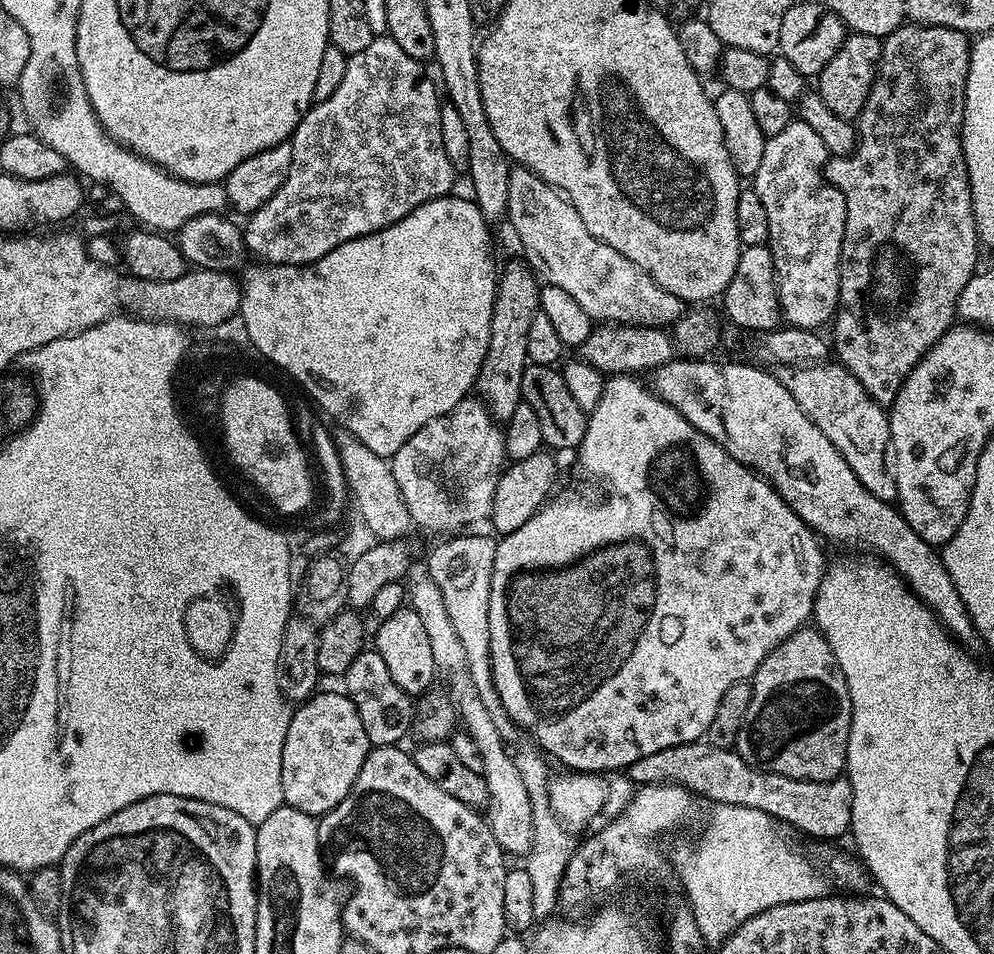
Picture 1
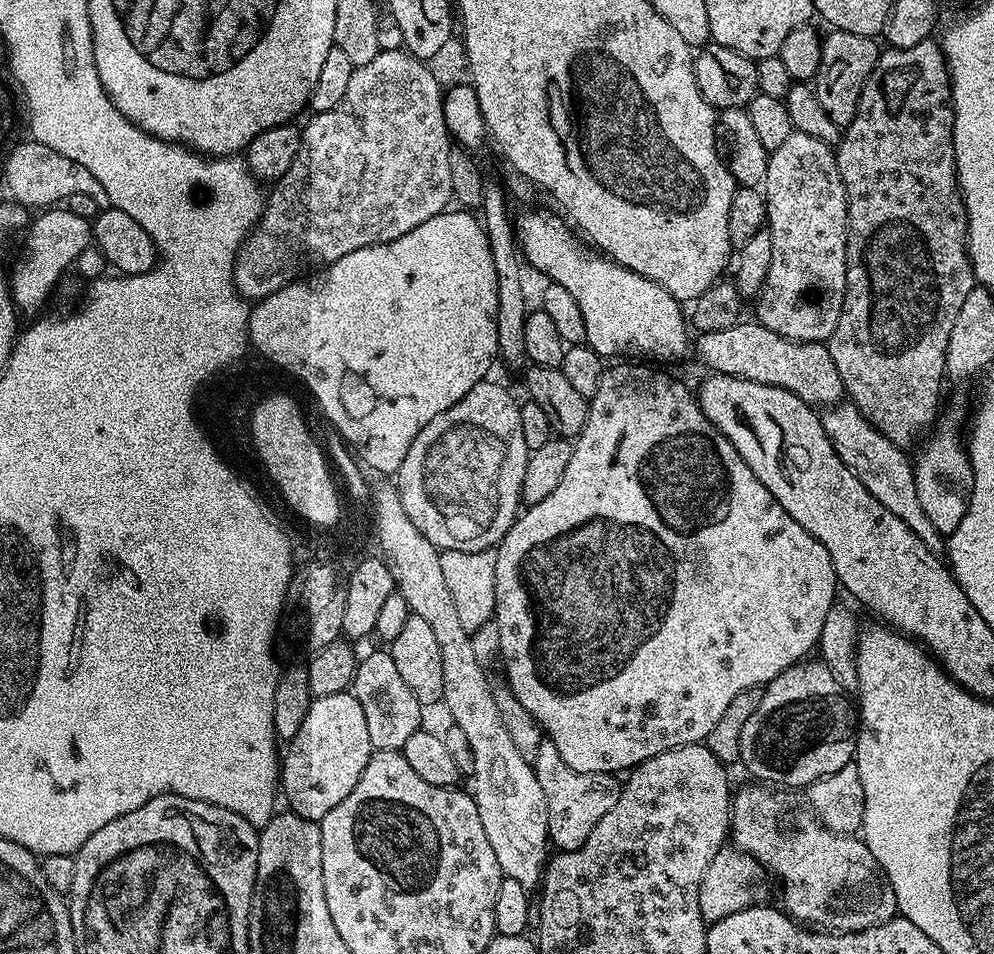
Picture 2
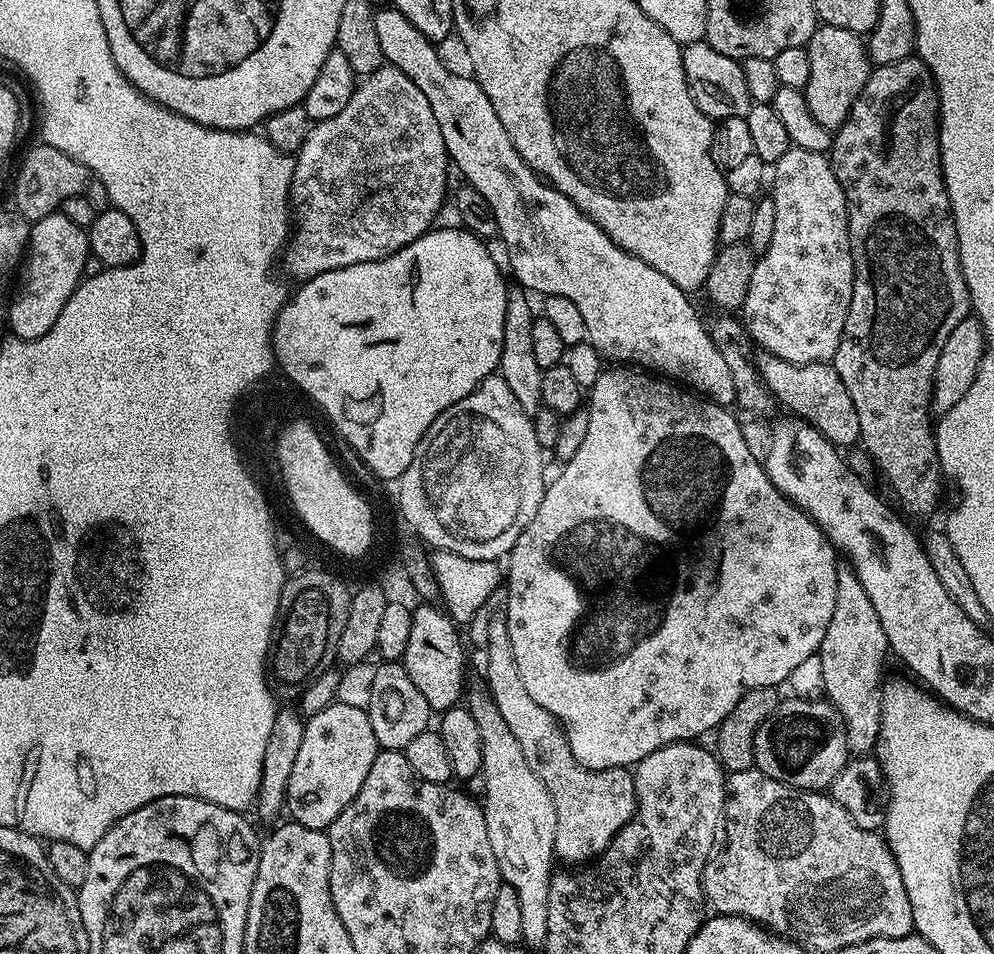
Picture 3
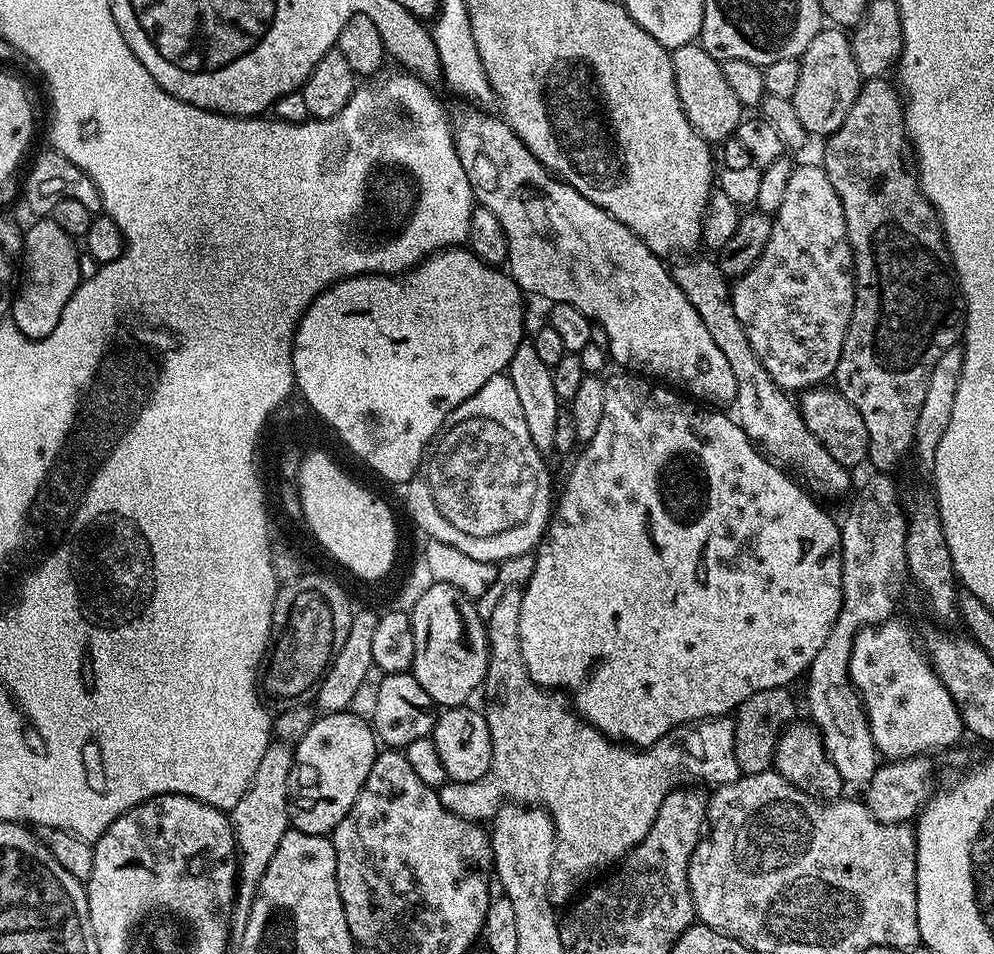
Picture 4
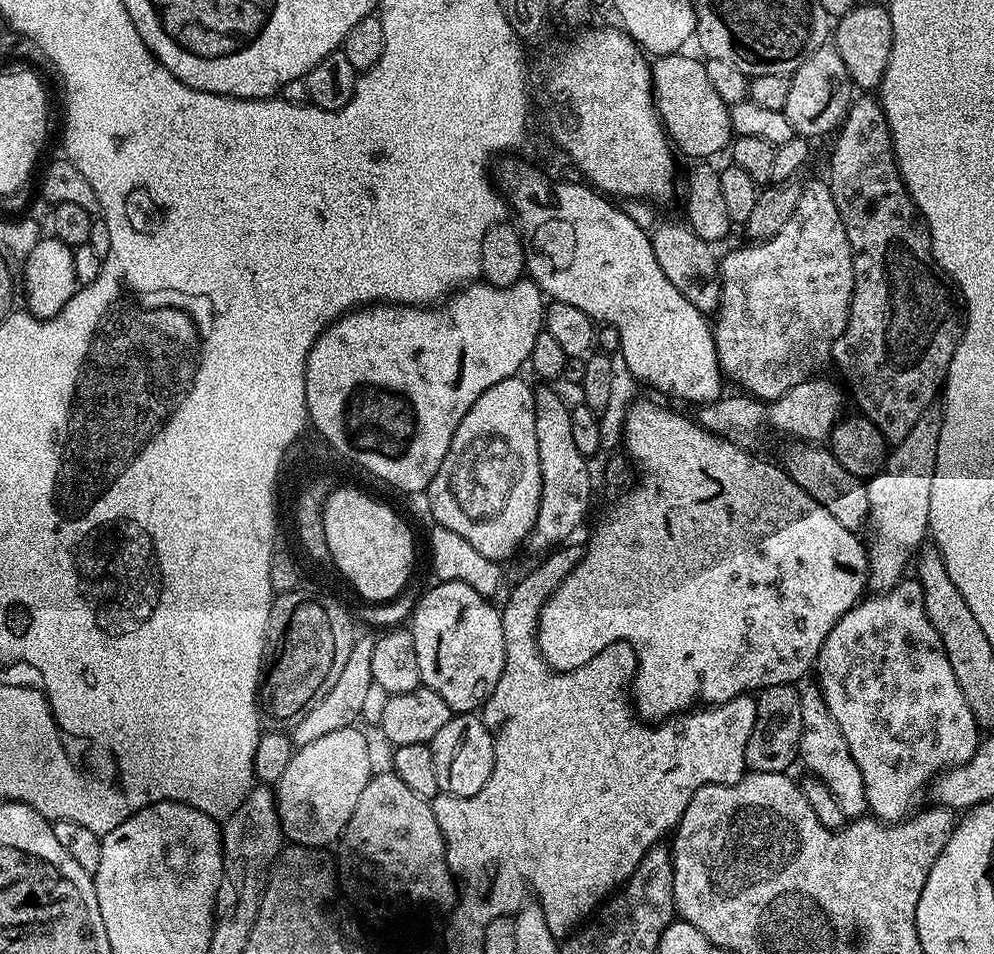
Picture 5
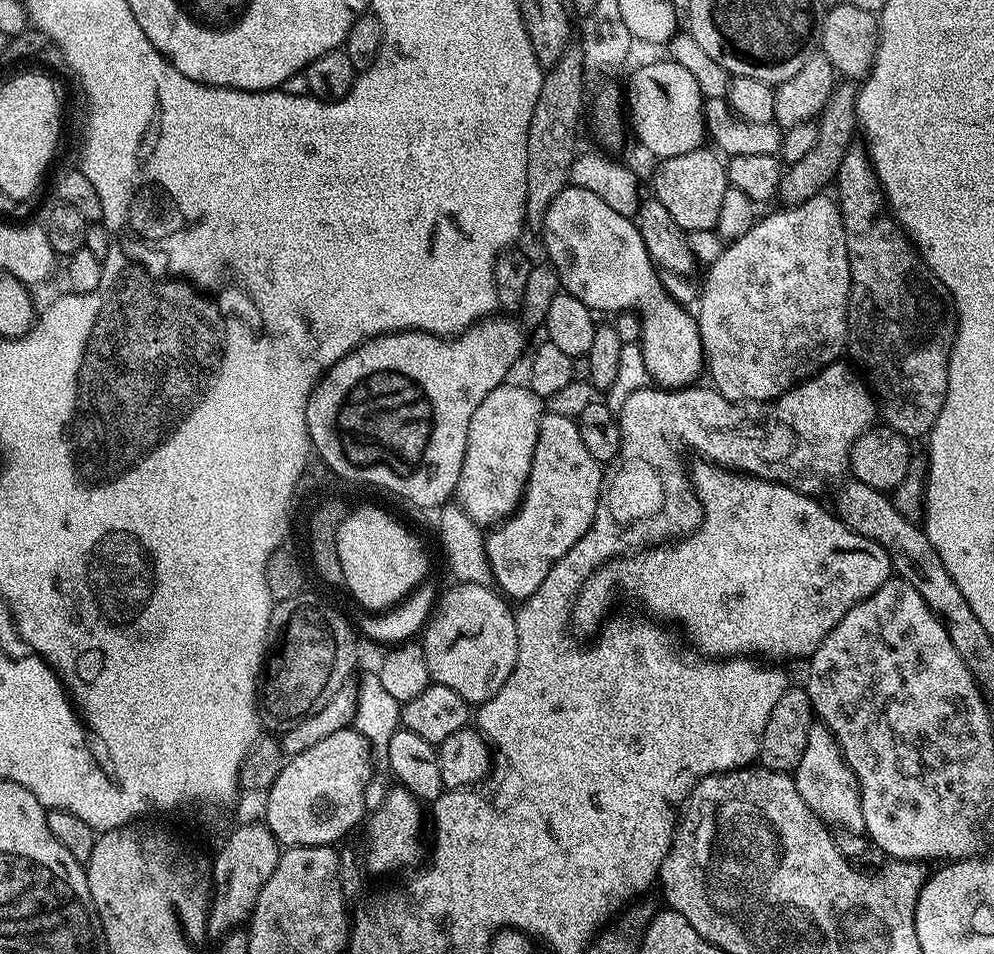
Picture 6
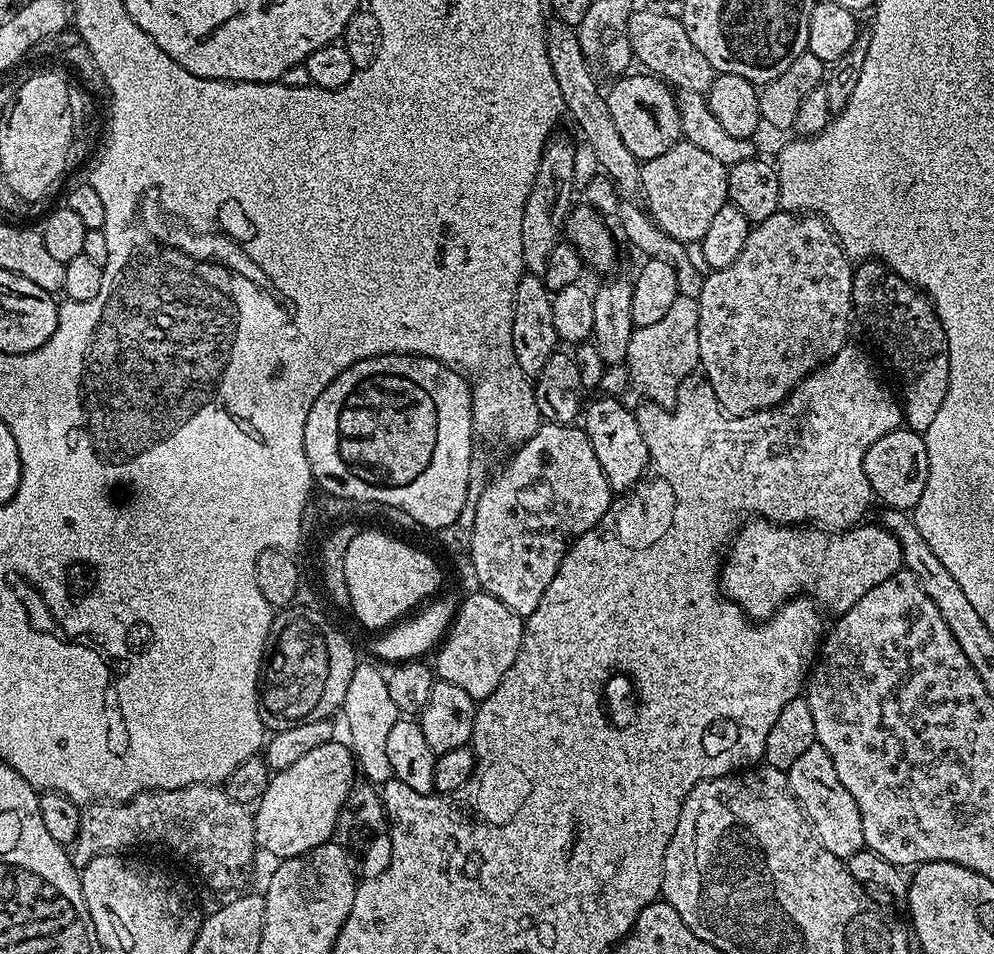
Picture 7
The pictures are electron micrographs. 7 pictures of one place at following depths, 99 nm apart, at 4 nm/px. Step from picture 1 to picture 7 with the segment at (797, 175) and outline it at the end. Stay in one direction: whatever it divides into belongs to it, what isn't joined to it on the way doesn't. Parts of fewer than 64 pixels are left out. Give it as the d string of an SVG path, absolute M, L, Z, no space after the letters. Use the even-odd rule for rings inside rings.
M779 211L770 214L766 222L755 225L746 238L746 246L742 246L742 254L734 258L734 262L725 268L709 271L704 277L704 285L698 297L700 313L698 314L698 354L699 367L704 379L710 382L714 394L718 398L720 407L729 416L744 416L748 412L757 412L763 408L772 408L776 404L783 404L796 385L821 364L826 364L838 354L848 343L848 319L853 319L852 307L852 273L854 264L844 253L844 248L836 241L836 236L825 220L815 214L797 214L794 212Z

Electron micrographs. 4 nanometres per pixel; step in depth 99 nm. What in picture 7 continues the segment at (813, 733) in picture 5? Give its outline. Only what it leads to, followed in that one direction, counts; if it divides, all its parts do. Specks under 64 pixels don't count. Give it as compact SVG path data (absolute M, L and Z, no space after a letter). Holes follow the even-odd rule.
M812 744L798 757L794 766L786 769L788 785L794 798L800 803L800 809L812 824L816 837L840 860L847 861L849 856L865 851L864 835L862 834L862 814L858 814L858 802L850 795L850 790L842 786L838 778L838 770L834 770L834 762L830 754L821 744Z

